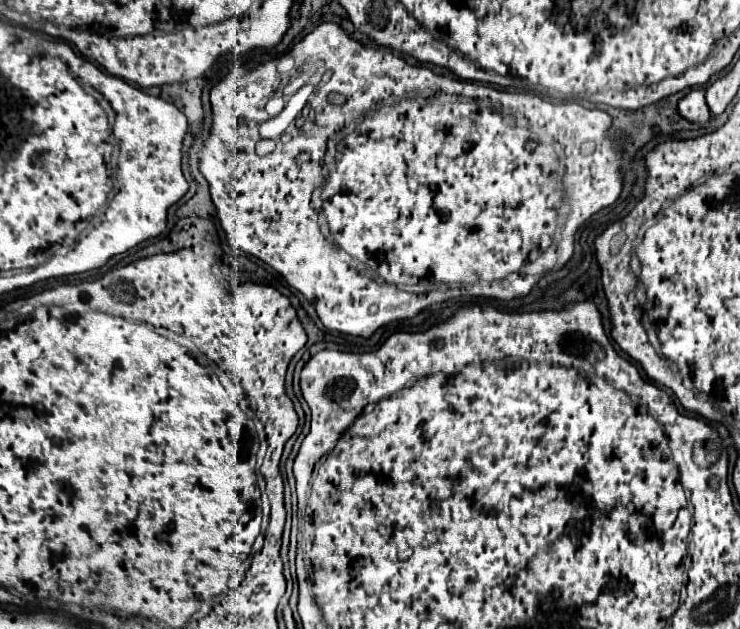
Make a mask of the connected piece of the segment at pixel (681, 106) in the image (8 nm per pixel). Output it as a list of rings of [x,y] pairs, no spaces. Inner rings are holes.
[[[696,89],[696,91],[690,91],[686,97],[682,97],[678,101],[678,113],[684,119],[704,127],[708,123],[708,119],[710,119],[710,111],[708,111],[706,99],[704,99],[704,91]]]

